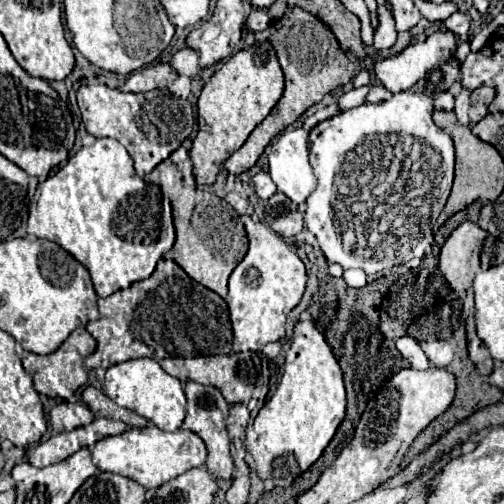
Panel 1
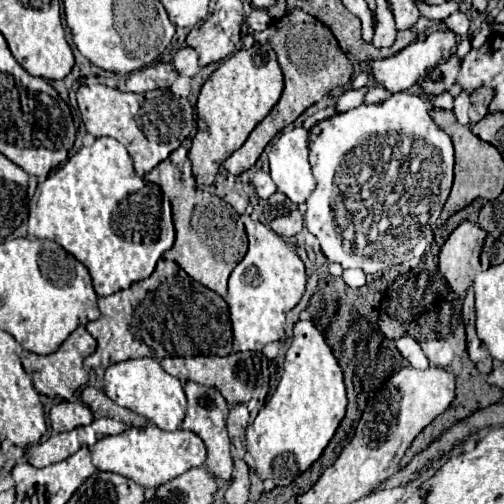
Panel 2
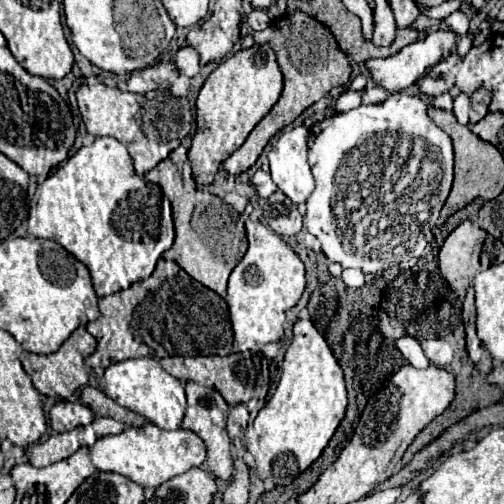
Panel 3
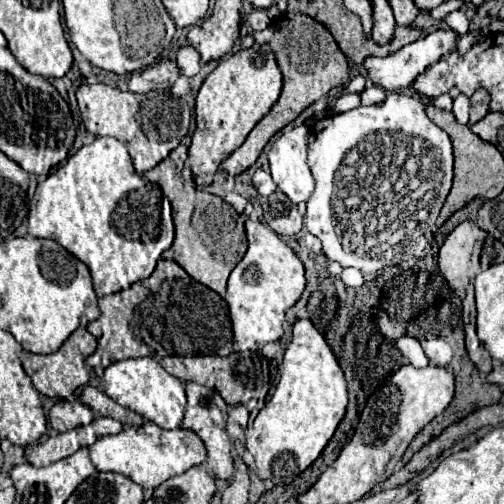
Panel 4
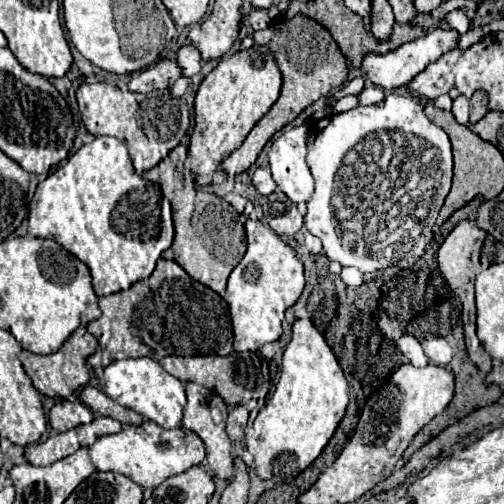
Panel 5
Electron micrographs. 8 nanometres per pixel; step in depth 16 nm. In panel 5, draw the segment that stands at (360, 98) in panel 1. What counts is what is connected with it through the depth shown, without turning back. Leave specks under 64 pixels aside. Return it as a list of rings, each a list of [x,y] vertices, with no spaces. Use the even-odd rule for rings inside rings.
[[[344,96],[344,98],[340,98],[336,104],[334,104],[334,112],[336,114],[340,114],[340,112],[348,112],[348,110],[352,110],[352,108],[356,108],[358,106],[358,96]]]

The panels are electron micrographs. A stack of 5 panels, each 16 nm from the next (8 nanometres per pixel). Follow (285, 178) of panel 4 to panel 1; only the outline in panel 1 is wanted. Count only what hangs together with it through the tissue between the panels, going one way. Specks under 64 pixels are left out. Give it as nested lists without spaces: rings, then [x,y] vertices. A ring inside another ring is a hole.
[[[302,128],[284,130],[270,146],[270,176],[280,192],[294,204],[306,202],[316,188],[316,176],[308,162],[308,134]]]

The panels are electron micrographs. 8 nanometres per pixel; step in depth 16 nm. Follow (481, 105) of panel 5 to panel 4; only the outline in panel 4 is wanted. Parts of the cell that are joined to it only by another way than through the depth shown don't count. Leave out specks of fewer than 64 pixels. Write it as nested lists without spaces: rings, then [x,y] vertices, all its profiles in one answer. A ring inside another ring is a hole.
[[[480,88],[472,94],[470,98],[470,124],[476,124],[488,114],[488,104],[490,104],[490,92]]]

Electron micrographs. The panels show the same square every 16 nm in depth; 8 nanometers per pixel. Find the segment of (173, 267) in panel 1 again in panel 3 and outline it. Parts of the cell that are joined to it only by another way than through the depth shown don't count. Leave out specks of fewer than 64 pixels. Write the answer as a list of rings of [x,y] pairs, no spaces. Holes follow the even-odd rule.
[[[160,258],[156,270],[150,278],[132,284],[128,290],[120,290],[116,294],[104,296],[98,300],[100,318],[88,324],[88,332],[98,340],[93,354],[85,359],[90,368],[108,368],[110,364],[128,360],[128,358],[166,358],[166,356],[228,356],[232,352],[232,324],[228,314],[228,304],[210,288],[192,280],[176,262]]]

